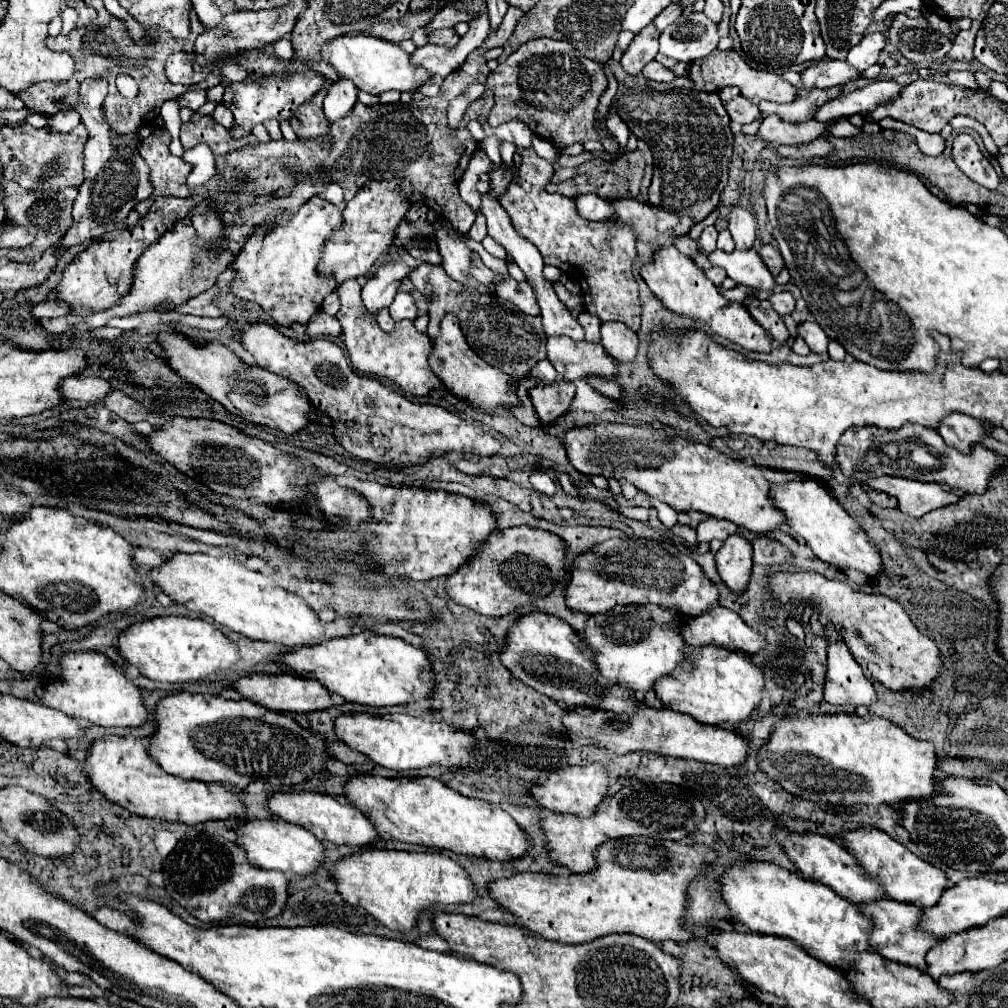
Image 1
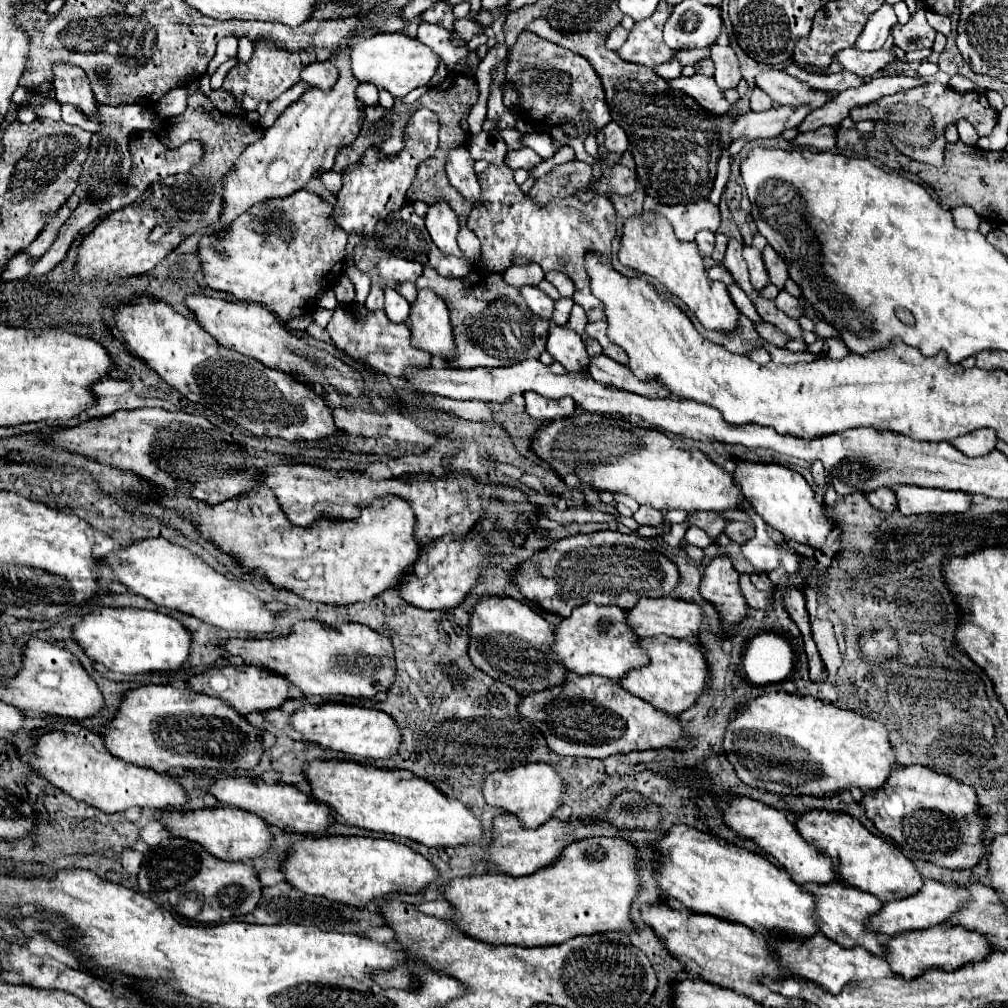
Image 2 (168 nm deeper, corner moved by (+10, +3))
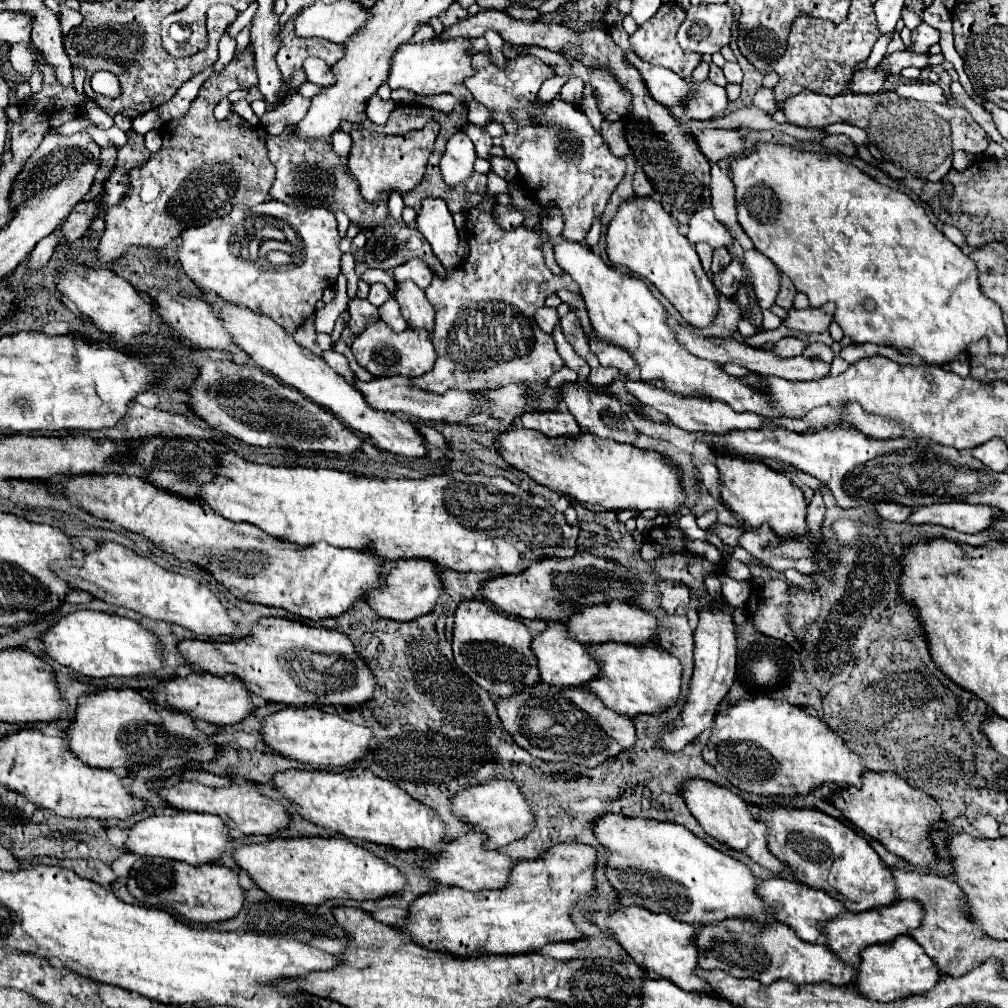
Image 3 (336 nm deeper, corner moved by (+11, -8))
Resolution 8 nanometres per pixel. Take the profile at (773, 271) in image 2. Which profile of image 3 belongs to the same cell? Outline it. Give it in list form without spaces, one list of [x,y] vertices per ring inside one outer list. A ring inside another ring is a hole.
[[[779,272],[779,280],[781,280],[781,288],[779,288],[779,294],[777,294],[777,300],[775,300],[775,304],[779,304],[781,308],[791,308],[793,306],[793,296],[795,296],[795,288],[793,288],[793,284],[791,284],[791,280],[789,280],[789,276],[785,276],[783,272]]]

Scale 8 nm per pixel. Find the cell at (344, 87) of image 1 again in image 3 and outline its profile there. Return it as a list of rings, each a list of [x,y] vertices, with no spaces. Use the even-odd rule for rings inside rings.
[[[319,58],[305,60],[303,70],[307,74],[307,80],[313,82],[313,84],[317,84],[317,86],[329,86],[329,84],[333,84],[333,74],[331,74],[329,66],[323,60],[319,60]]]

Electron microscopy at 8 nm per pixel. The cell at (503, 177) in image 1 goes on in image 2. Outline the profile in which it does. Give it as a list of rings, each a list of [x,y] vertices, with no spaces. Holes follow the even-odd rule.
[[[482,131],[478,135],[470,135],[468,149],[475,161],[486,160],[494,165],[504,163],[504,155],[508,153],[508,147],[498,131]]]

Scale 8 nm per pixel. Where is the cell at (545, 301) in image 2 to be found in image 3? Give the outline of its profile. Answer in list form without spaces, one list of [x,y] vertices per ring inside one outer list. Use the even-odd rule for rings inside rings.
[[[549,306],[537,308],[537,312],[535,312],[535,322],[539,324],[539,328],[541,328],[543,332],[553,332],[553,328],[559,324],[557,310],[555,310],[555,308],[549,308]]]

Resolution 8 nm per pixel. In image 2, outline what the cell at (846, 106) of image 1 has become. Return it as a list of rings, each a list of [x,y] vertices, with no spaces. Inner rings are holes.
[[[778,107],[778,109],[768,109],[762,113],[748,111],[736,117],[732,129],[730,129],[730,141],[736,141],[738,137],[746,137],[748,141],[752,139],[768,139],[768,137],[778,137],[784,129],[798,127],[804,117],[810,113],[810,107]]]

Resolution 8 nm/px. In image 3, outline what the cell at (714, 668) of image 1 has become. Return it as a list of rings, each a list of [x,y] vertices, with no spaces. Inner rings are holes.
[[[589,644],[587,646],[593,656],[597,656],[601,664],[601,678],[593,680],[591,684],[585,684],[589,690],[593,690],[605,706],[613,708],[615,712],[621,712],[623,716],[635,718],[639,714],[661,714],[667,708],[675,706],[679,700],[681,690],[681,678],[683,678],[683,666],[681,662],[661,650],[655,644],[641,644],[641,646],[627,646],[627,644]]]

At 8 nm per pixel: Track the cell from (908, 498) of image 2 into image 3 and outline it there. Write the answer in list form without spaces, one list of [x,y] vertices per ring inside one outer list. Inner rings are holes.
[[[947,502],[947,504],[931,504],[915,508],[909,516],[909,524],[939,524],[947,528],[955,528],[965,534],[975,534],[995,520],[995,510],[985,506],[973,506],[965,502]]]

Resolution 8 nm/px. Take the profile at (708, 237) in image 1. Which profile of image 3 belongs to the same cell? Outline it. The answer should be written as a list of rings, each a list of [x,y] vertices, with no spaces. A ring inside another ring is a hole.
[[[701,242],[701,244],[695,244],[695,250],[697,250],[697,254],[699,254],[701,262],[703,262],[703,268],[705,268],[705,272],[709,272],[709,266],[711,266],[711,258],[713,258],[713,248],[711,248],[709,244]]]

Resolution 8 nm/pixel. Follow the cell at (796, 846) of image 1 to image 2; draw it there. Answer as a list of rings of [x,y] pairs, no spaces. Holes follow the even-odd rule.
[[[734,797],[730,805],[722,805],[722,815],[726,817],[726,825],[734,829],[734,833],[752,839],[762,851],[770,853],[780,861],[780,865],[790,873],[790,877],[802,885],[802,883],[834,883],[836,873],[832,867],[830,857],[824,853],[818,853],[812,845],[808,845],[796,831],[796,827],[786,819],[786,815],[774,807],[768,807],[760,801],[754,801],[750,797]]]

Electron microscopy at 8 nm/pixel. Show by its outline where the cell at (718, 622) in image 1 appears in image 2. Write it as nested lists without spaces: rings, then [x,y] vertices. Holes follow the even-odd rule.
[[[642,597],[626,611],[626,623],[638,637],[668,635],[676,639],[692,639],[700,627],[700,607],[674,597],[650,599]]]

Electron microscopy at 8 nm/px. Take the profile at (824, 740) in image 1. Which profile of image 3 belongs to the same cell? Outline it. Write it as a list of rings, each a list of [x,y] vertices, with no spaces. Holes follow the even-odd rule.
[[[769,696],[739,700],[737,704],[721,710],[715,718],[715,730],[703,748],[703,758],[713,764],[715,770],[725,776],[735,788],[757,796],[805,796],[821,784],[861,788],[861,778],[867,770],[863,766],[863,758],[857,752],[849,750],[835,728],[831,728],[825,720],[805,712],[799,706],[793,706],[785,700],[773,700]]]

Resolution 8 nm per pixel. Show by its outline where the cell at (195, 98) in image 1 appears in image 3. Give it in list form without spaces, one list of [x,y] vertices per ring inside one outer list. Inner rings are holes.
[[[253,2],[245,12],[241,12],[241,14],[237,16],[237,20],[235,20],[235,22],[229,26],[229,30],[227,30],[231,38],[237,38],[237,34],[239,34],[239,32],[249,24],[249,22],[251,22],[251,18],[253,18],[253,12],[255,12],[255,10],[257,10],[257,2]]]

